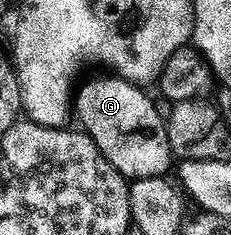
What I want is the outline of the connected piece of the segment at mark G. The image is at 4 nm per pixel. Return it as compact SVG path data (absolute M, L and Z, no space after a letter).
M120 76L113 78L93 78L90 82L85 82L75 90L75 118L78 118L80 129L95 140L99 152L114 166L126 180L134 178L159 178L166 173L169 166L171 151L165 122L159 118L156 112L156 101L149 99L144 94L142 87L135 82L129 82Z

